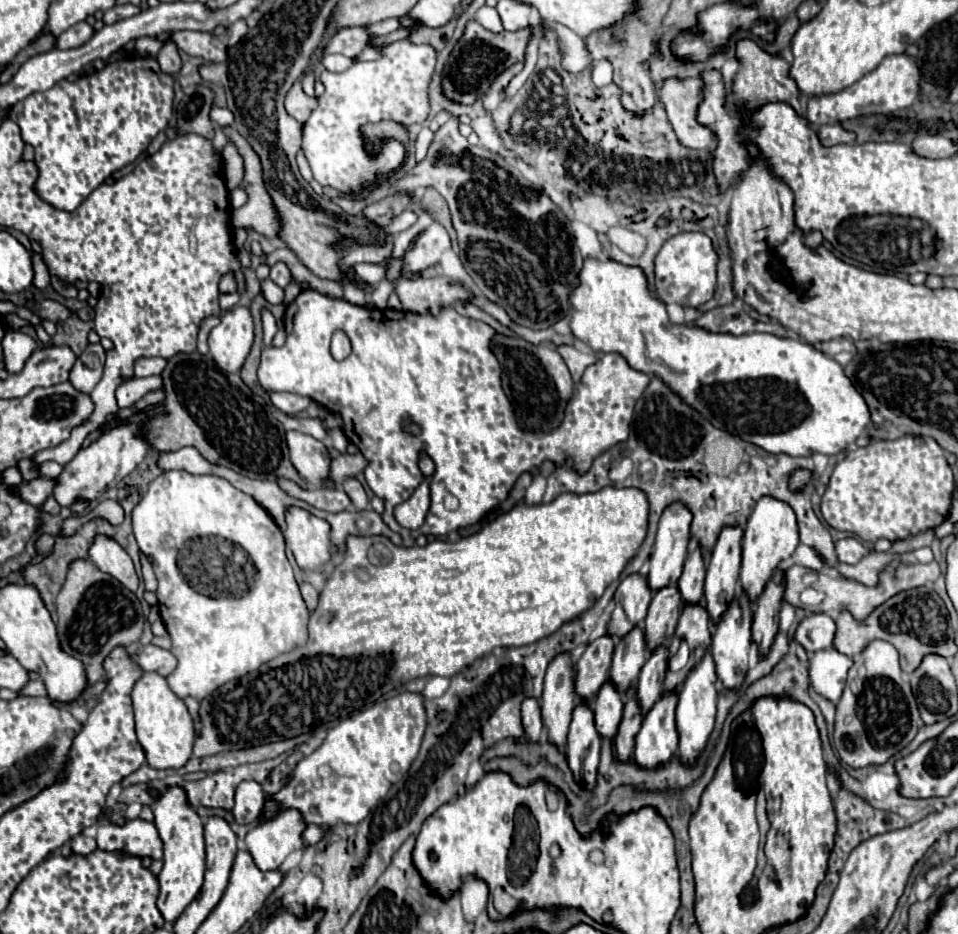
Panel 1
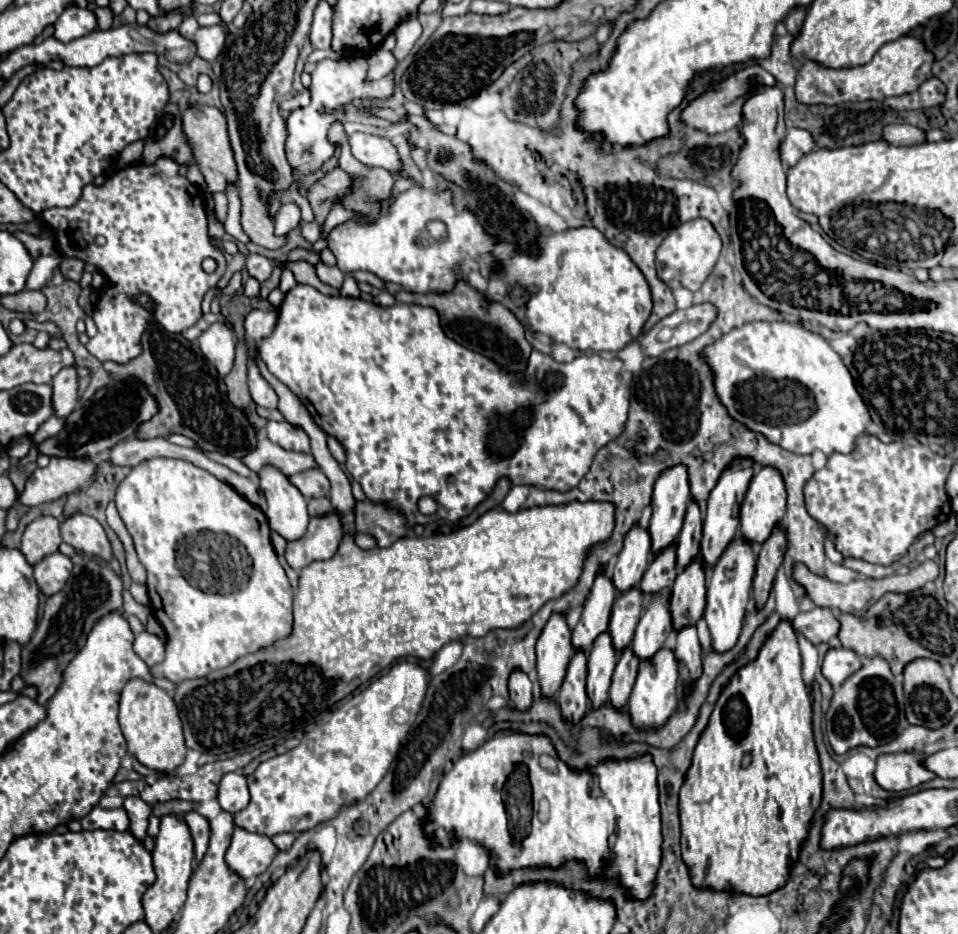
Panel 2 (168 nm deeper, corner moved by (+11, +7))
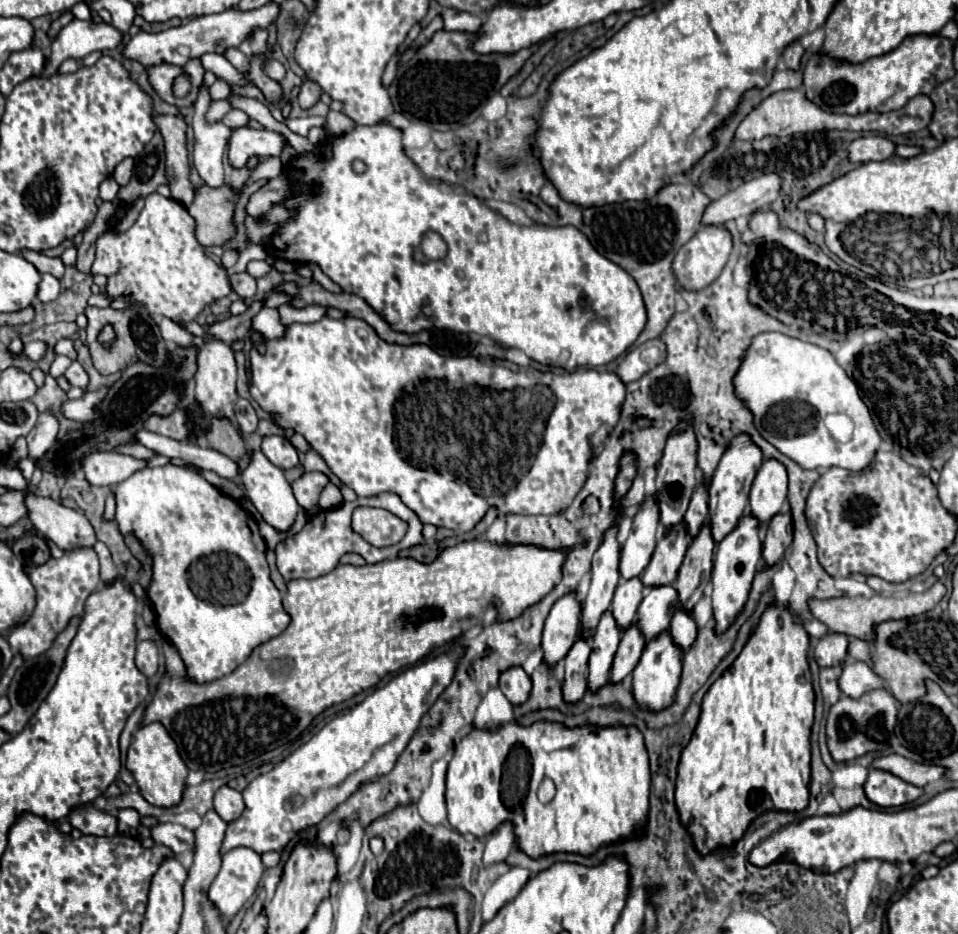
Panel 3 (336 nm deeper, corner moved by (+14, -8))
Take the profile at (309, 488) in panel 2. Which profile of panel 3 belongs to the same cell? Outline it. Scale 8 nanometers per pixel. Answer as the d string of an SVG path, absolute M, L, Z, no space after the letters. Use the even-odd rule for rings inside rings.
M318 471L304 473L302 477L298 477L292 483L292 491L294 491L294 497L296 497L298 505L302 509L316 507L318 505L318 497L320 497L322 489L326 487L326 483L328 483L328 477L324 473L318 473Z

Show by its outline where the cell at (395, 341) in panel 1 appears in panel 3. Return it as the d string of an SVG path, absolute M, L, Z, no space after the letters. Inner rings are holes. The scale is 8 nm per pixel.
M322 317L322 319L316 321L316 323L292 323L292 325L288 325L284 337L278 337L278 339L272 339L272 341L266 343L266 353L258 353L258 351L254 351L254 349L250 351L250 369L252 369L252 387L250 387L250 393L252 393L252 397L260 403L260 407L262 407L264 411L276 413L274 421L276 421L280 427L292 427L294 431L302 433L304 439L310 443L310 447L328 463L328 467L332 469L332 473L334 473L344 485L348 485L350 489L354 489L358 497L370 497L370 495L376 497L376 495L380 495L380 493L396 493L396 495L402 499L402 503L404 503L406 507L410 507L424 525L426 525L426 523L432 523L432 525L436 525L436 527L452 529L454 533L466 533L466 531L472 531L472 529L474 529L474 525L486 515L486 511L488 511L494 503L496 503L498 511L502 511L502 513L524 513L524 515L558 515L558 513L564 513L564 511L570 507L570 503L574 501L574 497L578 495L578 491L582 489L582 485L586 483L590 463L602 453L606 437L614 431L614 425L616 425L618 419L620 419L620 409L622 409L622 403L624 403L624 397L626 397L626 385L622 383L622 379L620 379L616 373L598 373L598 371L594 371L594 369L576 369L576 371L572 371L572 373L556 375L556 373L550 373L550 371L542 373L542 371L536 371L536 369L532 369L532 367L522 367L522 369L518 369L518 371L512 373L510 369L500 367L500 365L490 365L490 363L482 363L482 361L464 361L464 359L474 359L474 357L442 357L442 355L438 355L436 351L432 351L432 349L430 349L428 345L424 345L424 343L414 343L414 345L386 343L384 339L378 337L378 333L376 333L368 323L364 323L364 321L356 319L356 317L346 317L346 319ZM396 401L398 401L398 405L396 405L396 445L400 447L400 451L398 451L398 447L394 445L394 413L392 413L392 407L394 407Z

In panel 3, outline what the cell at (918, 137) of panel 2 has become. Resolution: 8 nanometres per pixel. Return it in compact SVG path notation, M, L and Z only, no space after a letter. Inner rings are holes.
M866 135L850 143L848 147L848 159L854 163L866 163L866 161L884 161L890 159L896 151L896 145L882 135Z

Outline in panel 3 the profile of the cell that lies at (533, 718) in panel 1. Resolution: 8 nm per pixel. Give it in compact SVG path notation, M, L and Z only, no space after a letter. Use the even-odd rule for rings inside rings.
M522 667L508 669L508 671L504 671L504 675L500 675L500 691L506 695L506 699L512 705L526 703L530 689L532 689L532 681L524 673Z

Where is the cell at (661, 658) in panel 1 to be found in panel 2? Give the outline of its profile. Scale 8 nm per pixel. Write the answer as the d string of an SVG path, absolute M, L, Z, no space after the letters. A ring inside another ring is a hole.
M657 592L651 594L645 604L645 612L639 618L635 638L631 642L633 652L641 660L649 660L659 648L675 650L676 633L671 624L669 598L669 592Z

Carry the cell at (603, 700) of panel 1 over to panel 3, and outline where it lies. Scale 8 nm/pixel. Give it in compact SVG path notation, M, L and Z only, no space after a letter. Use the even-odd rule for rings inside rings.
M608 611L608 615L604 615L604 619L600 619L598 627L596 627L596 635L592 637L592 655L590 655L590 663L588 663L588 689L592 693L596 693L600 687L604 687L606 683L610 683L608 675L612 669L612 661L616 655L616 647L620 643L620 635L622 631L616 631L616 623L612 623L612 615Z

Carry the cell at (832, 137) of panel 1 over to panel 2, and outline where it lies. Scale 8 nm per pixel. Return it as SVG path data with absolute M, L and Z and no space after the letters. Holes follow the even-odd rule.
M791 128L787 136L783 138L783 144L779 144L779 156L783 160L783 170L795 166L807 152L813 150L813 136L807 130Z

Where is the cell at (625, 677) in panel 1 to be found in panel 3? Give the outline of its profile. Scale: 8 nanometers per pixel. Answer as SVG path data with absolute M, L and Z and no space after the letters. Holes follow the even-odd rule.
M620 579L614 599L612 599L612 617L616 619L616 625L626 631L628 627L632 627L638 607L644 599L644 585L640 583L640 579Z

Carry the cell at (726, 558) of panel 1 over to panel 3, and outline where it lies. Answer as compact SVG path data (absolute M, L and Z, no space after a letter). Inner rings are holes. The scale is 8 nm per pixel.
M738 435L736 439L732 439L732 447L728 447L728 451L724 451L720 465L718 465L716 473L712 475L712 481L708 487L708 495L710 495L708 527L712 531L714 543L720 543L728 533L732 533L736 529L740 517L746 511L748 493L750 493L752 481L754 481L760 465L762 465L762 453L754 443L748 443L748 435Z

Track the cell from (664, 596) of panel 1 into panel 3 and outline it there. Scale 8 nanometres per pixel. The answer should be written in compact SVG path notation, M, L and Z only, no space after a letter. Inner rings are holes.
M680 523L672 527L672 531L658 541L656 551L646 567L646 573L642 575L642 583L646 587L672 585L686 551L688 551L688 535L684 531L684 523Z

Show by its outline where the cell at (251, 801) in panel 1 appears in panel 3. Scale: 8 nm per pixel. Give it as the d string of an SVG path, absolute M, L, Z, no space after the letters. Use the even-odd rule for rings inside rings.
M220 787L214 795L214 811L224 819L224 821L234 821L242 815L244 811L244 801L242 793L230 787Z

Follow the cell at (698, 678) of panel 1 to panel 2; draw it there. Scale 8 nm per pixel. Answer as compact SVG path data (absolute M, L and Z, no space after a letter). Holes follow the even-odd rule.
M681 628L677 632L677 646L675 646L677 660L685 662L689 666L689 682L685 684L685 690L691 690L693 680L701 676L701 646L697 638L697 628Z

